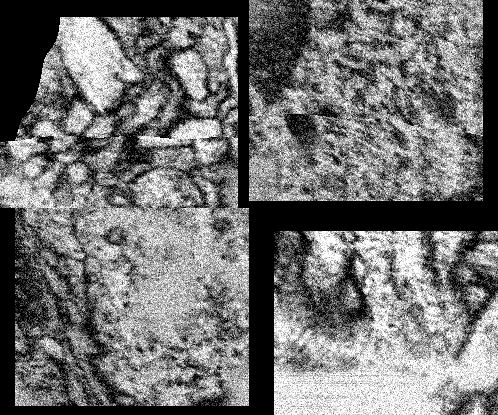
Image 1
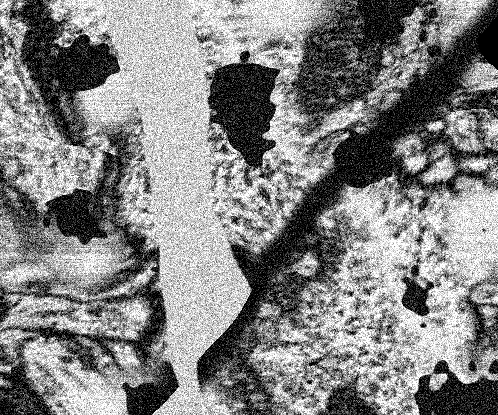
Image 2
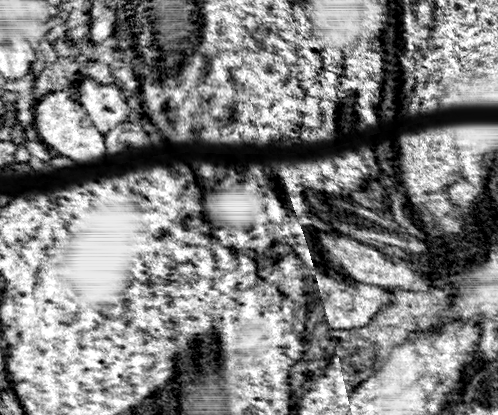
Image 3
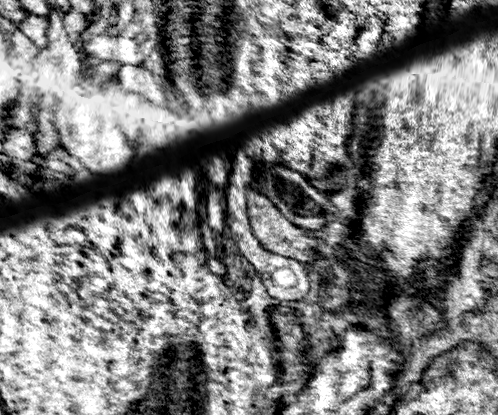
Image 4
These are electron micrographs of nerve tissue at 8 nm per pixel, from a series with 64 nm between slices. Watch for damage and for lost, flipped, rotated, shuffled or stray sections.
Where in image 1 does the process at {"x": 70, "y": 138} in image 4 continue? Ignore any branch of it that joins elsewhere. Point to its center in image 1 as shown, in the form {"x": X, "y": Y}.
{"x": 187, "y": 67}

